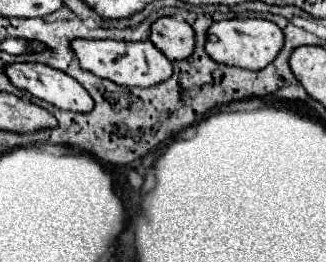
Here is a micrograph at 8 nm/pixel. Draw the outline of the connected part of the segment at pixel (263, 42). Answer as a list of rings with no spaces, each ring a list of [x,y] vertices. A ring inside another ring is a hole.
[[[253,18],[213,22],[211,28],[207,30],[205,40],[205,52],[211,56],[211,60],[247,70],[265,68],[279,54],[281,48],[283,48],[283,32],[279,30],[279,26],[269,20],[253,20]]]

